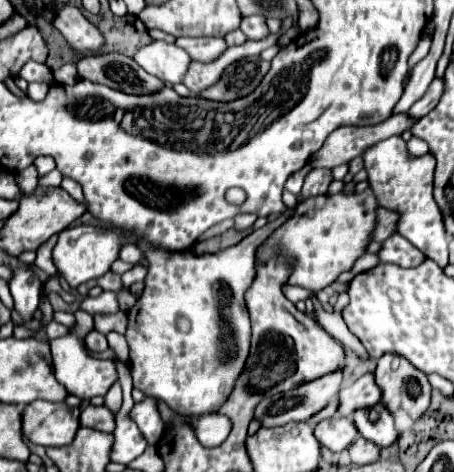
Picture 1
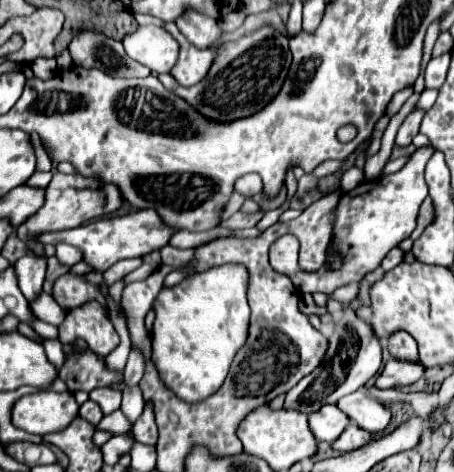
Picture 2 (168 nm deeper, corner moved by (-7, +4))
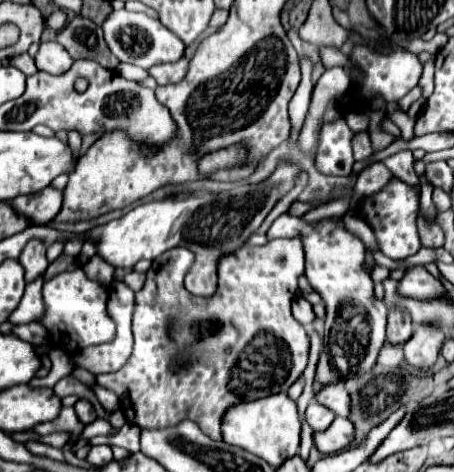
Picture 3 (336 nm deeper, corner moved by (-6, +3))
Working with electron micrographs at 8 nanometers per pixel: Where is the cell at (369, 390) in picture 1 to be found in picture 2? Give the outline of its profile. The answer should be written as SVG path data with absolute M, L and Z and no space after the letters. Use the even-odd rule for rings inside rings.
M390 358L382 370L382 374L376 380L376 386L386 390L386 388L394 388L396 384L406 386L406 384L414 384L416 380L420 380L426 374L426 366L420 362L410 362L410 360L396 360Z

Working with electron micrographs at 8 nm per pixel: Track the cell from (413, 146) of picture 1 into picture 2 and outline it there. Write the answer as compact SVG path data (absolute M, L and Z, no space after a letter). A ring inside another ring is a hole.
M418 148L400 172L366 180L352 192L346 192L342 196L336 208L334 244L344 256L344 268L336 272L328 268L322 268L320 272L296 272L294 276L290 276L290 280L300 292L324 292L326 296L330 296L336 288L348 282L360 282L368 272L380 266L380 262L392 248L396 248L414 232L420 204L428 196L428 186L424 182L424 166L430 160L432 152L434 148Z

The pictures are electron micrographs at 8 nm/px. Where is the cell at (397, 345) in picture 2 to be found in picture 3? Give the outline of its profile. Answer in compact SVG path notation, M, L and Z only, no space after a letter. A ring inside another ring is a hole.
M391 311L389 313L389 323L387 323L387 341L391 345L403 345L411 339L413 327L411 327L411 317L405 311Z

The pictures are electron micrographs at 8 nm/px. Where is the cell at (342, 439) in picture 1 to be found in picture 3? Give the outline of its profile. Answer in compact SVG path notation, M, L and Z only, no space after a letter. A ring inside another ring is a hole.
M313 401L313 403L309 403L309 407L305 411L305 419L307 419L309 427L313 429L313 433L319 433L331 425L331 421L335 419L335 413L331 413L327 407Z

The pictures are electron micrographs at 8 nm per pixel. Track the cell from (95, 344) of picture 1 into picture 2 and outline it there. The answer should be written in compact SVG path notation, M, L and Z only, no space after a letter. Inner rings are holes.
M97 301L67 312L59 327L58 339L62 344L73 343L78 338L82 338L98 356L110 354L120 344L120 338L106 314L106 308Z

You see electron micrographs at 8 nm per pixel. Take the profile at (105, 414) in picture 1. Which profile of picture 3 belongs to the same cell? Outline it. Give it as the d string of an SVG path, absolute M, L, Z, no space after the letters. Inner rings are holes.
M79 399L75 403L75 411L77 411L77 417L81 419L81 423L85 423L85 425L89 425L89 423L93 423L97 419L97 413L95 413L93 405L87 399Z

